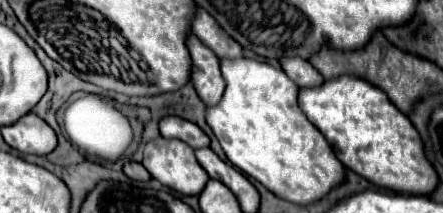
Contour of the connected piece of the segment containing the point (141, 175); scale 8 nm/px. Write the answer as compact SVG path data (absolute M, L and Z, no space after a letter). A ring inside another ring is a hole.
M127 161L127 163L123 165L123 171L125 171L127 177L137 179L137 181L147 181L147 179L151 179L151 175L147 173L147 169L145 169L141 163L135 163L135 161Z

